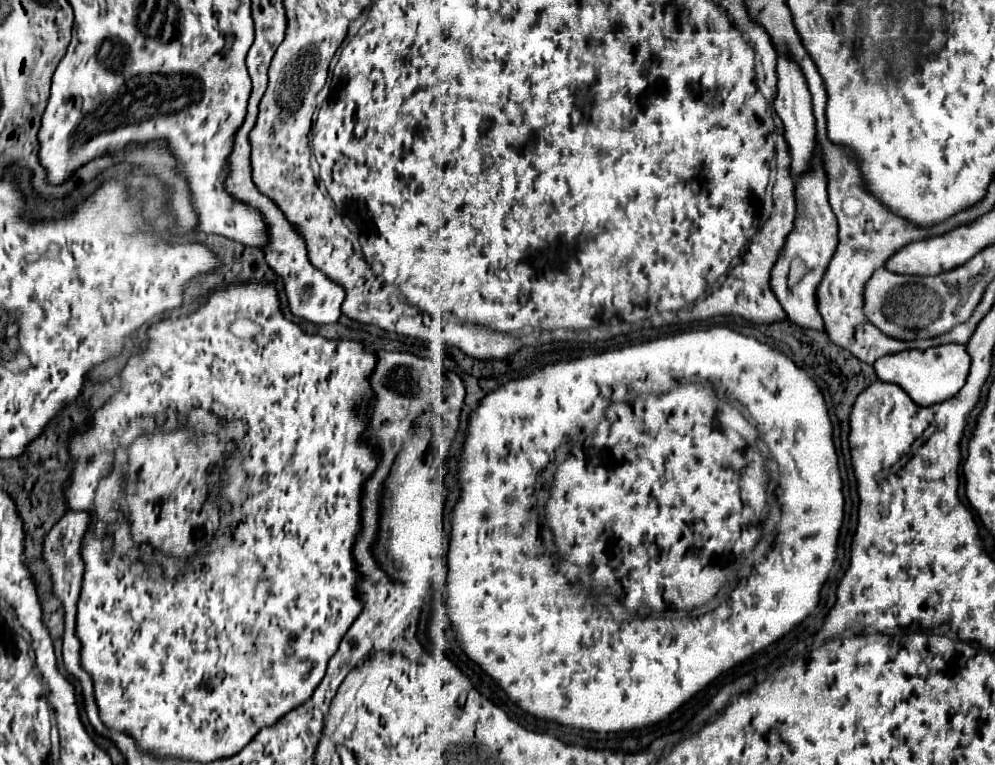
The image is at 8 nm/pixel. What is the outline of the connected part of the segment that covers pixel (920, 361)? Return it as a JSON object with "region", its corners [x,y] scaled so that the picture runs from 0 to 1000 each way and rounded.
{"region":[[[949,450],[933,458],[915,458],[915,460],[903,460],[896,465],[882,468],[878,476],[878,484],[886,499],[896,499],[909,507],[909,512],[925,531],[943,528],[949,523],[955,523],[965,512],[965,507],[971,502],[973,486],[975,486],[977,468],[967,450]]]}

